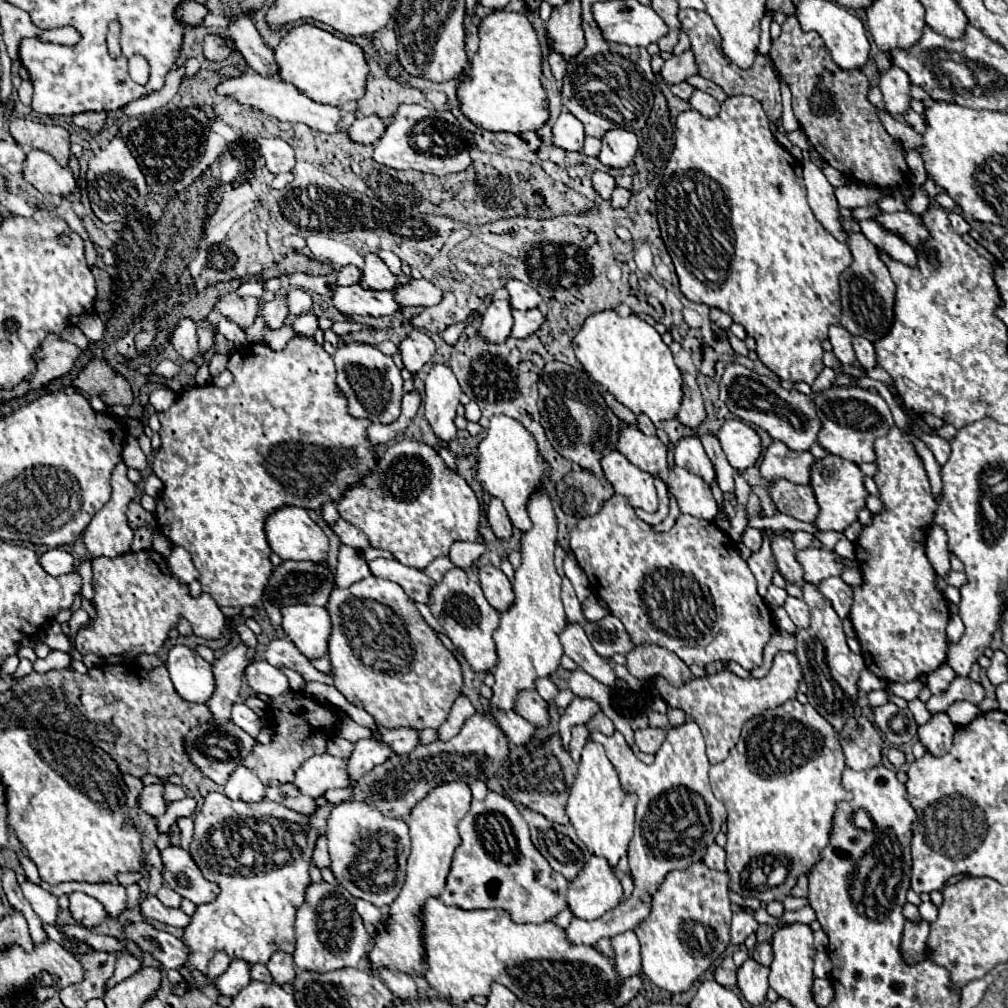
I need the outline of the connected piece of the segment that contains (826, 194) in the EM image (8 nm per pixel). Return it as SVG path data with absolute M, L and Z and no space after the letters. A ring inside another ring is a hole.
M803 161L803 179L807 189L809 207L813 209L817 221L839 241L845 241L847 233L839 223L839 205L833 195L833 185L825 179L823 171L813 161Z

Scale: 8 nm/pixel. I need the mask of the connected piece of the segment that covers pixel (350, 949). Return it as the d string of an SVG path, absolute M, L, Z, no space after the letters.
M309 883L305 889L305 903L297 911L295 921L295 965L307 971L337 971L353 967L357 969L361 959L371 949L371 937L367 935L359 913L355 911L355 899L341 885L331 883Z

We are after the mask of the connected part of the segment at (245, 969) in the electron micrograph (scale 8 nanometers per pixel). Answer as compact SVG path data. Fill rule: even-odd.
M233 959L229 969L219 975L213 983L215 983L215 989L219 991L219 995L223 997L235 997L243 987L249 985L249 965L245 961L239 961L239 959Z

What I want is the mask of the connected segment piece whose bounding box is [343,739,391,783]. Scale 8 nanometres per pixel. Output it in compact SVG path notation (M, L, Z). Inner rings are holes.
M363 739L355 743L355 751L343 759L345 771L353 783L357 783L367 771L375 765L381 765L389 759L391 749L385 743L377 743L375 739Z

